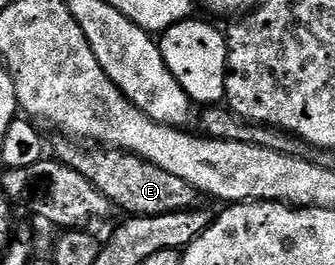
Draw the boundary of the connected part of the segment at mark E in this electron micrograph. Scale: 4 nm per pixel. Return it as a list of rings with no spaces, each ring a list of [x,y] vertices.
[[[59,140],[57,160],[64,162],[68,167],[80,171],[100,195],[109,199],[111,206],[123,209],[123,214],[136,217],[155,217],[169,213],[185,213],[195,208],[196,199],[200,194],[184,179],[164,171],[164,167],[156,167],[144,159],[134,156],[133,153],[123,153],[113,149],[103,148],[98,153],[81,153],[79,146],[73,140]]]

